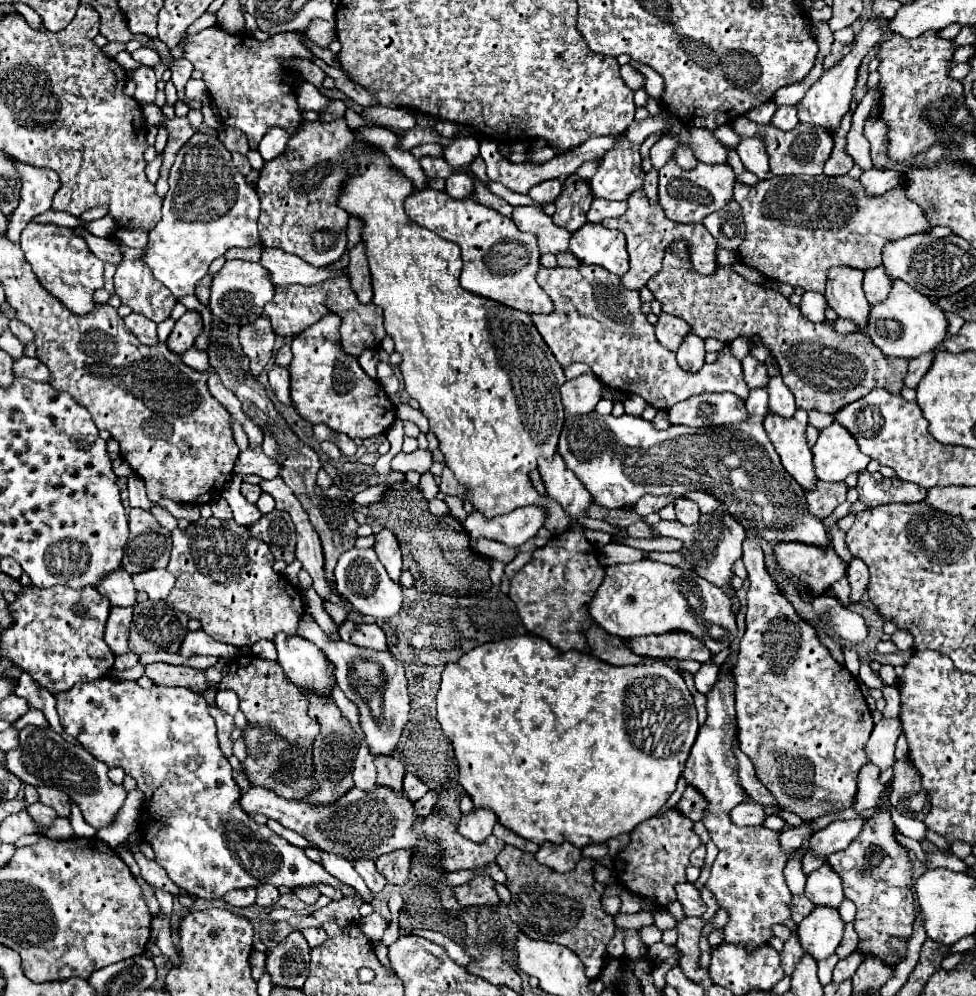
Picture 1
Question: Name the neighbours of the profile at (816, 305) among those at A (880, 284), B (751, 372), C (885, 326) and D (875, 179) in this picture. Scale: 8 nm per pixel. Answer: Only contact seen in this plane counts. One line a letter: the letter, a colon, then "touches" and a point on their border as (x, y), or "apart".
A: apart
B: apart
C: apart
D: apart

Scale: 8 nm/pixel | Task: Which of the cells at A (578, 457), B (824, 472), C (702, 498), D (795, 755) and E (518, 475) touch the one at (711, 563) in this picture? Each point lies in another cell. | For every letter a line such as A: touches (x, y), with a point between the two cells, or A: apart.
A: touches (735, 518)
B: apart
C: touches (711, 510)
D: touches (741, 546)
E: apart

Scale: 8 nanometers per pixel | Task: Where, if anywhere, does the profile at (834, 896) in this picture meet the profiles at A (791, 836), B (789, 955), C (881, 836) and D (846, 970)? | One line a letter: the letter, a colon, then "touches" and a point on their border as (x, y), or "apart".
A: apart
B: apart
C: touches (839, 877)
D: apart

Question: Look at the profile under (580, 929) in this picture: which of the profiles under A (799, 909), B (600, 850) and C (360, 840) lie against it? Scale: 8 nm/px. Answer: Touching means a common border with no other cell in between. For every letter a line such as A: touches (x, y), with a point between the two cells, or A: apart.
A: apart
B: touches (590, 858)
C: touches (498, 853)

